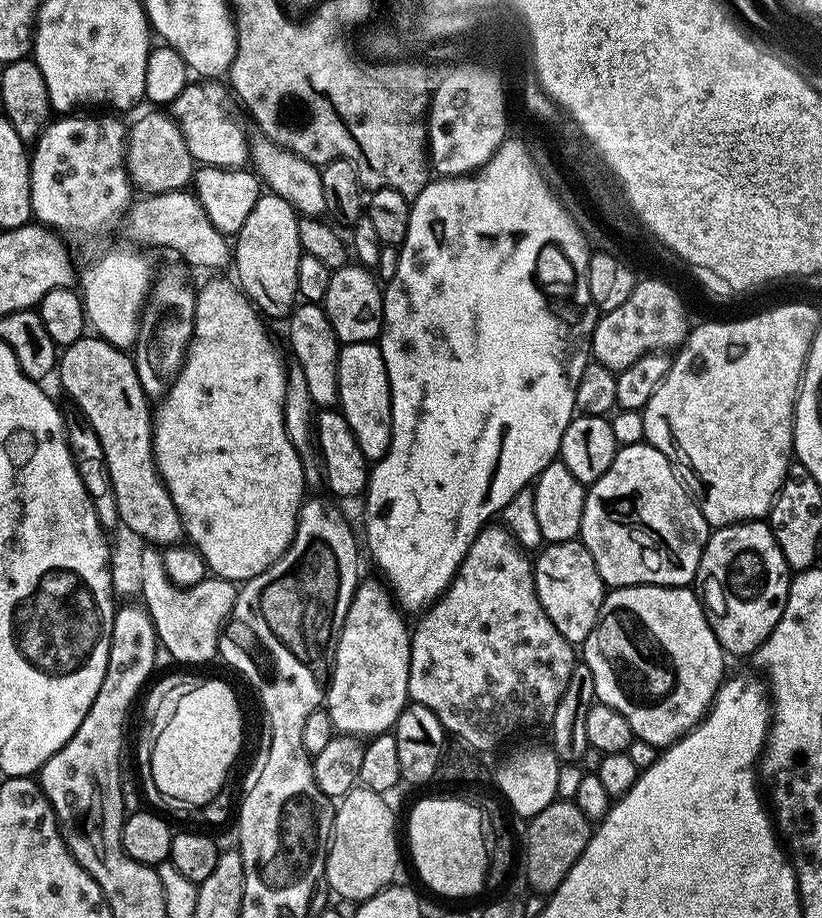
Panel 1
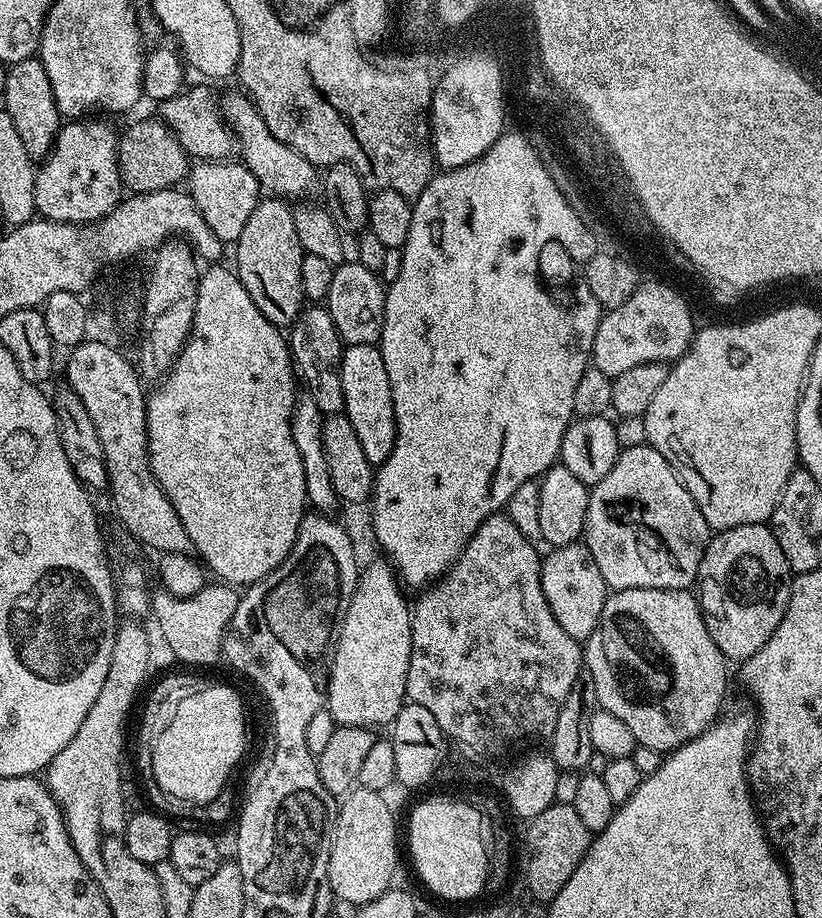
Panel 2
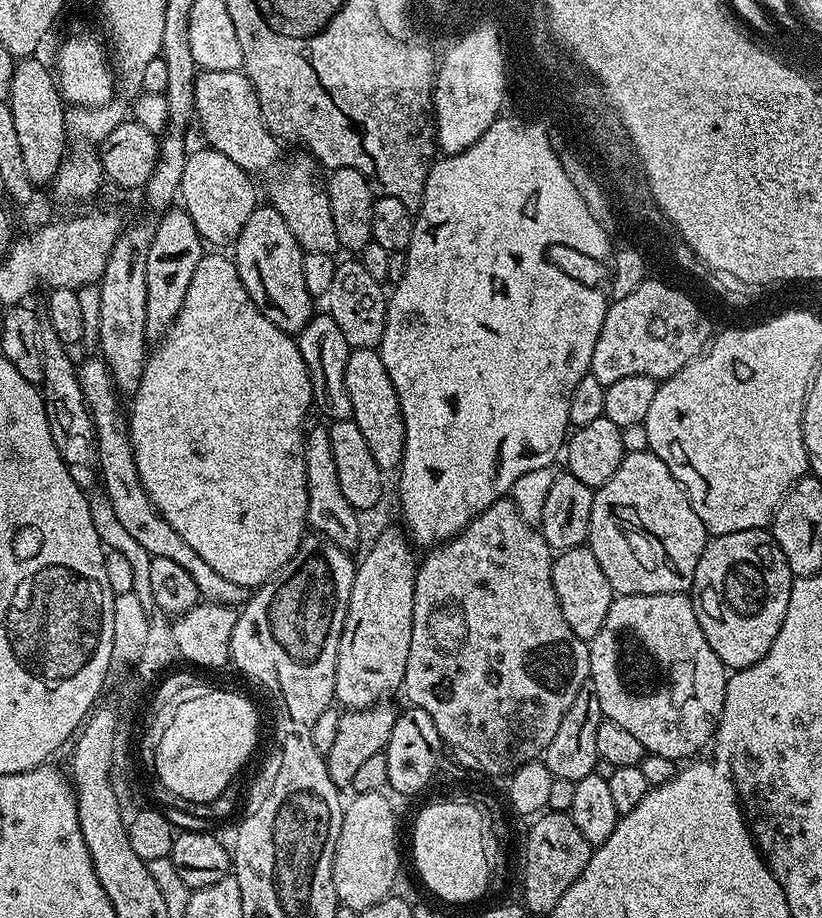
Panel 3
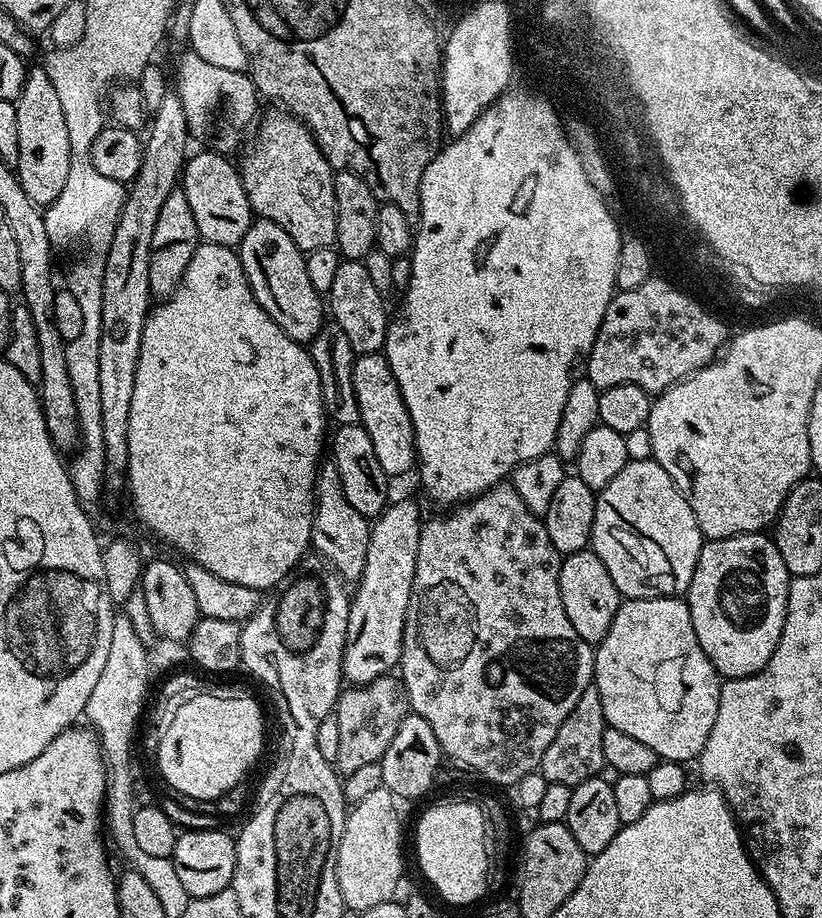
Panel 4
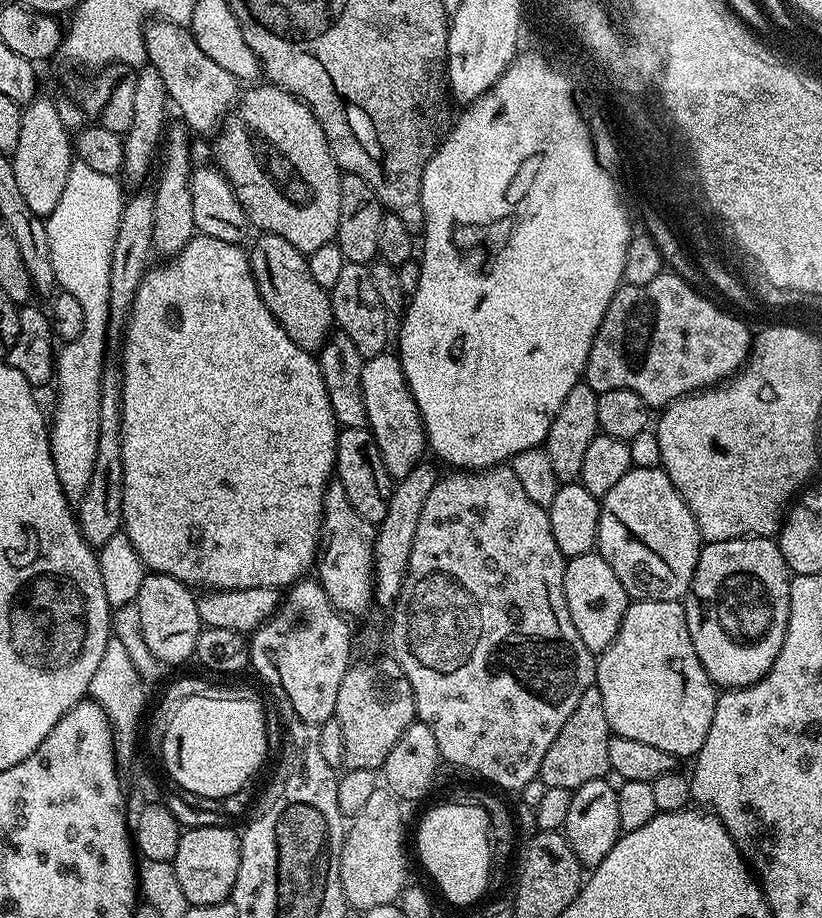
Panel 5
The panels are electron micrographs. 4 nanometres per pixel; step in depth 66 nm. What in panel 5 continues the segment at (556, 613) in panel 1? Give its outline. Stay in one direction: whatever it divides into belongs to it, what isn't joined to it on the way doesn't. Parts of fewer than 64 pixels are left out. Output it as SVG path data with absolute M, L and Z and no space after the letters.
M599 551L571 557L564 566L564 593L566 606L570 610L570 622L574 622L578 638L582 638L594 654L603 652L610 642L614 642L630 603L628 592L622 582L618 582L618 574L610 570L610 562L606 562Z

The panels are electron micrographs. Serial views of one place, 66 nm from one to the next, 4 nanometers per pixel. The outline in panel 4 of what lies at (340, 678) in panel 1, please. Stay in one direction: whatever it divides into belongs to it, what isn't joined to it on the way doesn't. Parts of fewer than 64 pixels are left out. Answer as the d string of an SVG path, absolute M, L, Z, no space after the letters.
M393 499L388 507L371 521L366 546L366 566L360 579L355 581L348 606L348 621L344 635L344 667L342 676L349 685L369 684L374 678L387 676L400 663L404 649L406 610L410 606L410 594L414 586L414 566L418 562L418 538L422 527L420 508L412 500Z

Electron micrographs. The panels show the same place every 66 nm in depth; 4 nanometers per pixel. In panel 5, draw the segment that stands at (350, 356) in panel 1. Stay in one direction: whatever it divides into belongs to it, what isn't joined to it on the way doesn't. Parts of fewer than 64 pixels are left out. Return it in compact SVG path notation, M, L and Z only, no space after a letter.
M385 350L365 359L362 366L362 402L366 402L367 429L376 440L389 476L393 481L406 478L406 474L410 474L410 470L425 459L426 437L414 394L410 394L410 386L400 369L399 355Z

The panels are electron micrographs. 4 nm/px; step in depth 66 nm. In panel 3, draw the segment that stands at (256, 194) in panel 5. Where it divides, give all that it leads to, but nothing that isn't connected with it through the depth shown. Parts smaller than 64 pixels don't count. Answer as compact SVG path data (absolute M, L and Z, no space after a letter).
M303 155L296 156L288 165L283 165L284 173L268 188L267 203L274 210L278 210L278 214L282 214L282 222L290 226L290 234L294 234L305 252L339 253L341 247L338 230L334 230L334 214L330 214L330 198L322 179L321 165L317 164L311 155Z

